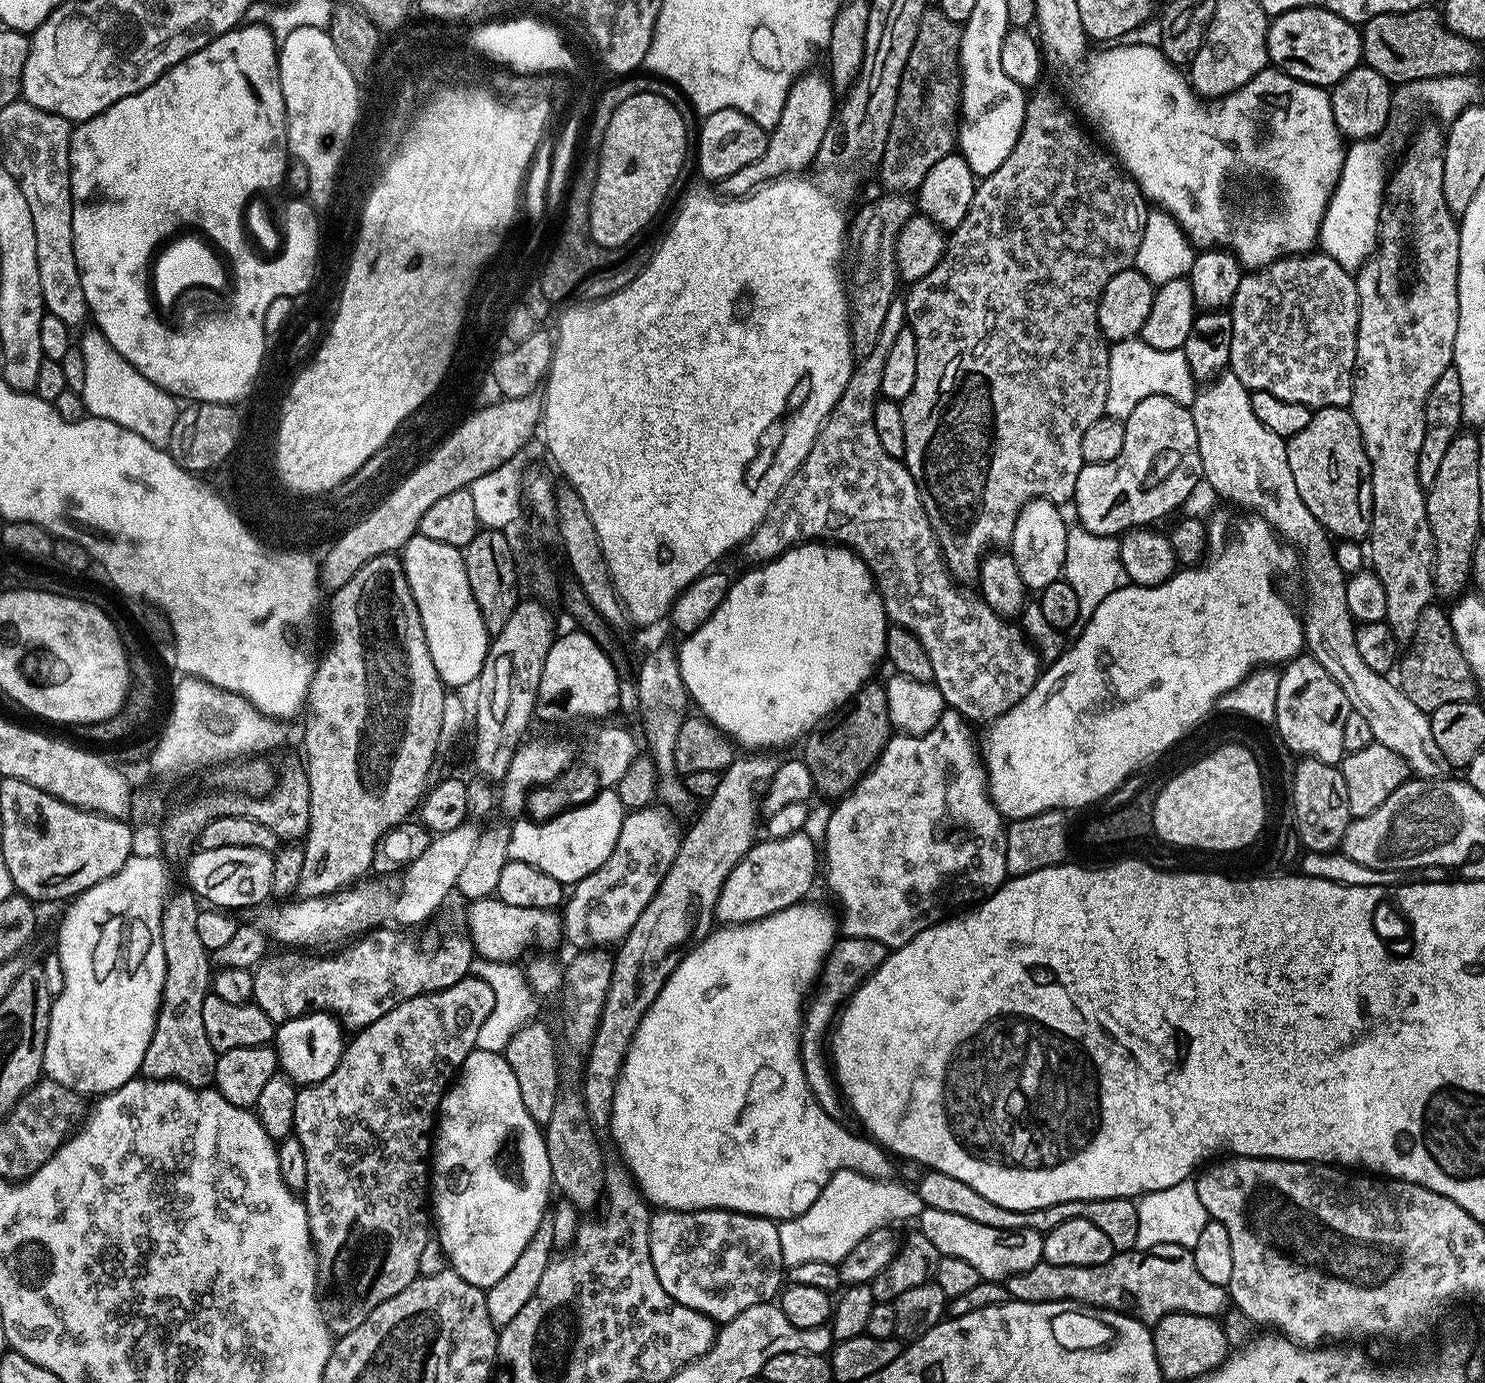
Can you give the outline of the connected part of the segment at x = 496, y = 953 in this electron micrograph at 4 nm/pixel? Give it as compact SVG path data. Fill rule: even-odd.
M495 898L474 900L468 907L466 935L472 942L475 955L482 959L515 961L532 943L540 950L552 950L562 940L562 916L556 910L530 910L522 906L506 906Z

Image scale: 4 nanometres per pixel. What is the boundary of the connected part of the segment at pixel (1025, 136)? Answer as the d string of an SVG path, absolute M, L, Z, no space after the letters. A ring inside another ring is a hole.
M1039 92L1035 93L1037 96L1033 100L1031 97L1027 101L1020 137L1014 150L1010 150L1006 162L1002 162L994 174L983 177L977 183L970 210L966 210L966 218L962 218L962 222L951 233L940 264L934 266L920 281L913 283L906 295L906 312L918 346L918 378L914 378L914 390L910 390L900 404L902 426L906 430L906 454L902 463L908 467L908 473L918 486L926 518L930 518L930 526L936 535L948 573L964 586L975 585L979 581L980 562L989 550L1011 541L1021 508L1037 498L1064 506L1067 500L1069 503L1075 497L1078 474L1085 466L1082 434L1086 434L1086 426L1098 422L1098 418L1105 415L1108 389L1110 344L1100 333L1096 303L1102 298L1102 290L1106 290L1106 282L1110 282L1114 274L1133 267L1144 219L1150 211L1143 192L1132 181L1132 177L1122 171L1107 151L1096 152L1091 138L1084 136L1083 126L1076 121L1077 113L1068 112L1067 106L1054 93Z

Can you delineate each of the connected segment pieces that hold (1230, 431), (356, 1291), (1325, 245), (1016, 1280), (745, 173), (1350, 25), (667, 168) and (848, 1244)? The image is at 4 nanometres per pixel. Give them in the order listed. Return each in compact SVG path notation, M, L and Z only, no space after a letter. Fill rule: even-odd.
M1225 370L1216 379L1207 381L1197 391L1190 407L1194 418L1194 430L1198 430L1198 454L1202 458L1203 483L1209 484L1218 495L1233 500L1236 503L1233 505L1261 516L1277 536L1287 541L1299 555L1300 552L1304 555L1304 564L1308 567L1304 572L1304 592L1308 597L1304 600L1304 612L1302 608L1302 623L1307 651L1323 666L1326 674L1330 674L1330 678L1334 678L1334 682L1342 686L1348 699L1349 709L1362 714L1362 718L1366 718L1375 743L1390 746L1390 750L1394 750L1394 754L1401 756L1417 777L1425 780L1447 777L1450 766L1442 750L1438 750L1438 742L1434 742L1429 713L1414 706L1414 702L1406 698L1406 694L1400 687L1393 681L1392 684L1388 681L1387 675L1370 670L1370 666L1366 666L1366 662L1362 662L1362 656L1358 654L1357 625L1346 606L1346 573L1341 564L1336 561L1334 544L1331 544L1333 541L1329 533L1314 518L1314 514L1306 510L1306 502L1302 502L1302 494L1298 494L1298 486L1294 486L1294 474L1290 474L1285 437L1270 434L1270 430L1266 430L1266 426L1258 422L1250 406L1250 389L1230 370Z
M468 975L462 982L454 982L454 986L450 986L441 992L431 992L430 994L422 994L418 998L410 998L403 1000L398 1006L394 1006L394 1010L390 1010L386 1014L382 1014L382 1018L378 1018L378 1022L374 1022L370 1026L359 1029L355 1033L356 1036L347 1041L342 1058L336 1064L336 1068L330 1074L330 1078L326 1078L317 1084L310 1084L301 1087L296 1093L296 1105L294 1106L294 1122L292 1127L294 1134L302 1142L302 1150L306 1150L306 1186L303 1190L303 1202L308 1211L308 1225L312 1231L312 1242L316 1250L316 1282L319 1288L320 1298L320 1313L326 1322L326 1326L332 1331L333 1337L339 1338L350 1334L350 1330L354 1330L354 1326L362 1326L362 1322L366 1322L366 1314L370 1314L370 1310L374 1310L374 1306L378 1306L382 1302L386 1302L386 1298L394 1298L394 1294L398 1294L398 1290L406 1290L406 1286L410 1286L410 1282L414 1282L416 1277L420 1275L420 1259L422 1258L422 1250L426 1250L430 1239L430 1153L434 1148L434 1121L437 1119L440 1111L440 1100L448 1091L457 1071L462 1066L462 1062L476 1047L476 1039L478 1038L478 1030L482 1029L483 1022L490 1016L491 1011L495 1008L494 993L490 990L490 986L486 982L480 981L478 978Z
M1384 136L1369 137L1366 140L1353 141L1346 149L1343 168L1340 171L1339 182L1328 202L1324 212L1323 221L1320 224L1318 244L1321 251L1328 255L1344 269L1354 272L1365 263L1375 252L1376 243L1379 240L1380 209L1386 198L1386 185L1388 177L1388 165L1386 160L1390 154L1390 144Z
M1159 1244L1143 1250L1116 1252L1098 1266L1054 1266L1043 1262L1006 1281L1009 1297L1022 1302L1072 1300L1085 1308L1108 1308L1149 1326L1166 1314L1185 1312L1223 1317L1230 1304L1225 1285L1206 1282L1194 1266L1190 1248Z
M809 70L804 72L793 84L786 94L786 106L782 110L782 114L778 118L776 127L771 129L768 145L762 154L762 158L758 158L754 162L750 162L746 166L742 166L742 170L738 170L734 174L730 174L726 179L719 181L718 188L725 197L735 198L737 196L746 196L749 192L756 191L761 184L767 184L769 180L778 180L781 176L789 174L800 174L804 168L813 167L816 164L816 155L822 146L822 142L827 140L830 135L830 129L833 127L834 117L838 112L838 93L832 86L832 81L827 75L824 76L817 70Z
M1295 8L1281 16L1271 17L1268 25L1268 58L1271 67L1285 72L1287 76L1328 90L1361 63L1364 51L1360 33L1361 29L1353 21L1344 20L1325 8Z
M658 93L636 94L632 98L627 98L626 102L622 102L614 111L613 117L610 118L610 124L606 128L605 138L603 142L600 143L600 165L598 166L597 182L594 183L593 198L587 208L588 232L592 236L592 240L598 242L598 246L623 249L625 247L624 244L630 243L631 240L659 214L660 207L664 204L664 199L671 194L672 187L677 187L684 161L689 159L688 129L690 129L690 124L683 120L682 114L678 112L675 106L672 105L666 97L659 96Z
M840 1168L830 1178L830 1182L826 1182L826 1186L822 1190L822 1194L818 1194L818 1198L814 1198L814 1202L810 1206L810 1210L806 1210L801 1216L795 1216L789 1220L783 1221L779 1225L780 1230L780 1245L782 1246L782 1258L784 1259L785 1265L788 1268L798 1266L802 1262L830 1262L834 1265L839 1265L842 1258L846 1258L846 1254L850 1254L850 1250L854 1250L854 1246L858 1246L858 1242L862 1242L862 1238L866 1238L866 1234L874 1234L874 1230L879 1228L886 1228L889 1226L900 1226L903 1220L915 1221L919 1217L920 1212L924 1209L924 1203L920 1201L920 1196L916 1193L915 1187L909 1186L907 1188L904 1184L899 1184L899 1179L893 1178L890 1180L875 1180L872 1176L866 1174L858 1174L852 1168Z

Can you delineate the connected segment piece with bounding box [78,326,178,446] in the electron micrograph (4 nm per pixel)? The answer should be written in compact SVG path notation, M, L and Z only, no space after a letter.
M88 327L78 336L82 362L86 362L86 382L80 391L84 398L85 413L106 418L106 422L118 422L118 426L134 430L134 434L146 438L146 442L151 444L167 445L170 430L174 430L176 421L177 397L154 386L154 382L147 380L133 364L126 362L126 358L122 358L122 354L118 354L118 350L106 342L99 328Z

